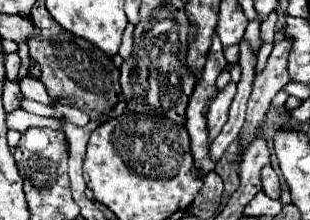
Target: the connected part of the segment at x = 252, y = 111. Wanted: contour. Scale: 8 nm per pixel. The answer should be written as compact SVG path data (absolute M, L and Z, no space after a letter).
M282 40L280 44L274 44L274 50L268 58L266 68L262 70L262 74L256 74L252 82L246 122L242 128L242 150L254 140L260 124L264 122L264 116L270 108L274 94L290 82L288 66L286 66L288 50L290 50L290 40Z

